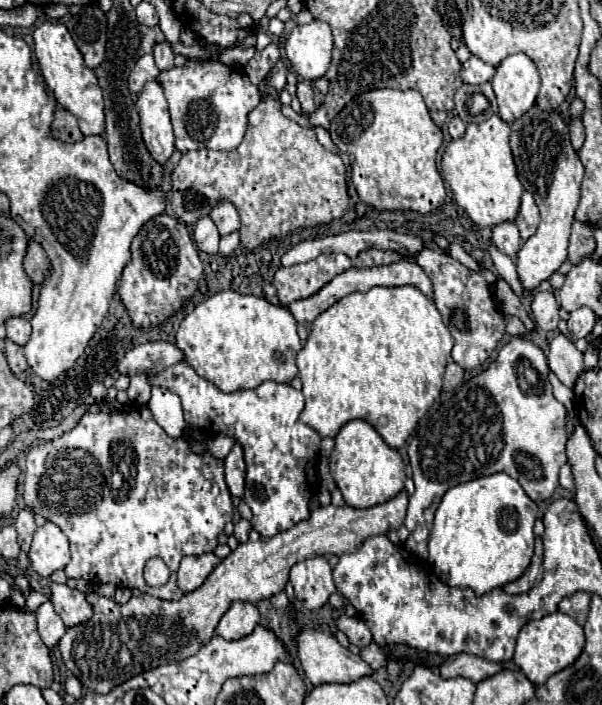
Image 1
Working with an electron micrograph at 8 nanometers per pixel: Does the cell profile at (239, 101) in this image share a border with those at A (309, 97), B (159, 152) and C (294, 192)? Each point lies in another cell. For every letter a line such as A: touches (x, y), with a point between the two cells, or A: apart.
A: apart
B: touches (168, 111)
C: touches (243, 136)

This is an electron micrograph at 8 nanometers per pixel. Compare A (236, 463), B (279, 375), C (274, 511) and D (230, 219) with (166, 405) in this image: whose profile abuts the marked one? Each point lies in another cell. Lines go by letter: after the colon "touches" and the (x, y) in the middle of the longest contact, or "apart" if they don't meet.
A: apart
B: apart
C: touches (179, 399)
D: apart

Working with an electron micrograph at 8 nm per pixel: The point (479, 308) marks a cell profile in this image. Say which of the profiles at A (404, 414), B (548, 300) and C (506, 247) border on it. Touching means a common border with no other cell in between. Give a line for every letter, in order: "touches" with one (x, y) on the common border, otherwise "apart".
A: touches (443, 322)
B: apart
C: apart

